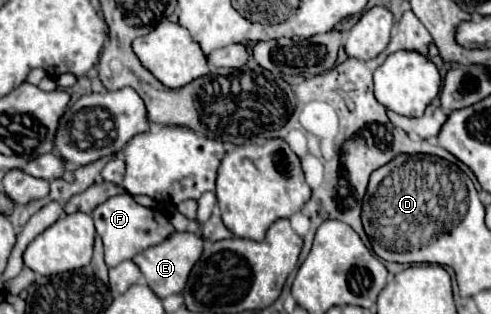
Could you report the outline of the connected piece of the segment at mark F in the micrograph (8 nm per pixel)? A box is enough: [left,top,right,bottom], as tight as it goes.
[92,193,176,267]

